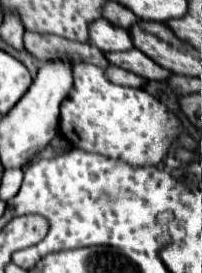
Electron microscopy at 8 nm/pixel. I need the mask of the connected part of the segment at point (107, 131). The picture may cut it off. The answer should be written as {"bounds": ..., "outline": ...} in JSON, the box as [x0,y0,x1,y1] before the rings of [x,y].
{"bounds":[59,63,179,165],"outline":[[[77,63],[71,95],[67,95],[67,99],[63,99],[63,105],[61,105],[59,129],[63,137],[69,139],[71,145],[77,149],[83,149],[89,153],[101,153],[113,159],[123,159],[131,165],[159,165],[165,153],[173,147],[175,139],[179,137],[179,119],[159,99],[155,99],[147,91],[115,85],[105,77],[101,67],[95,67],[89,63]]]}

